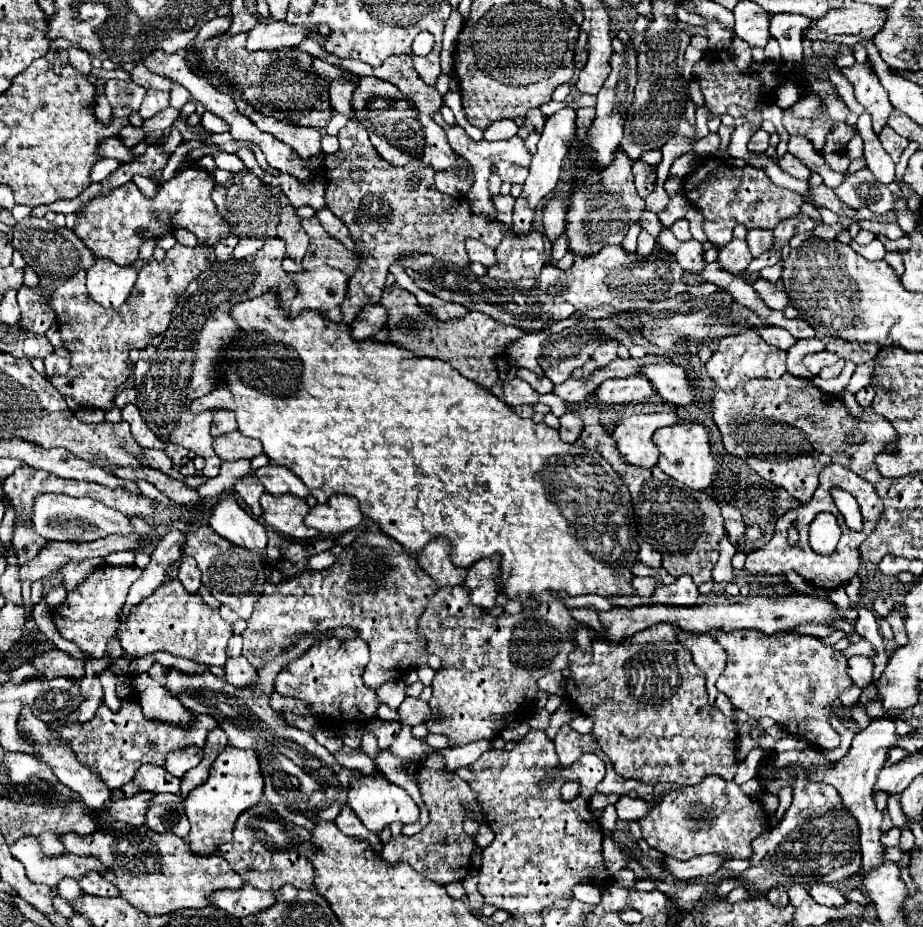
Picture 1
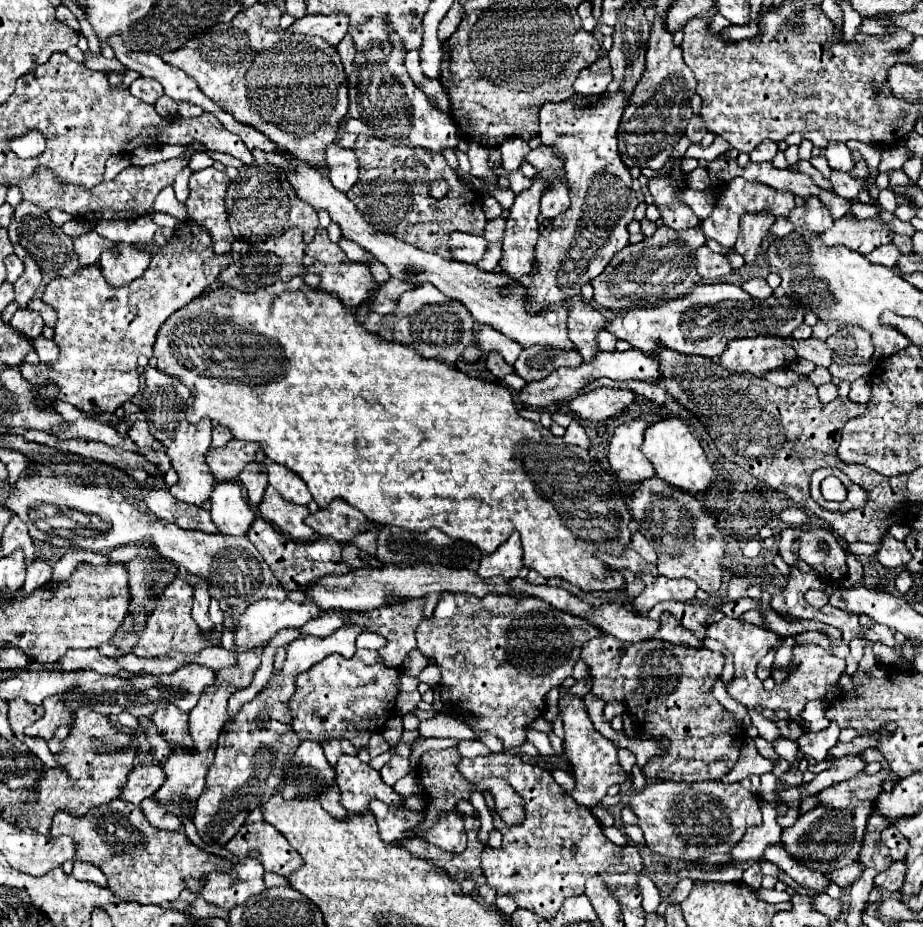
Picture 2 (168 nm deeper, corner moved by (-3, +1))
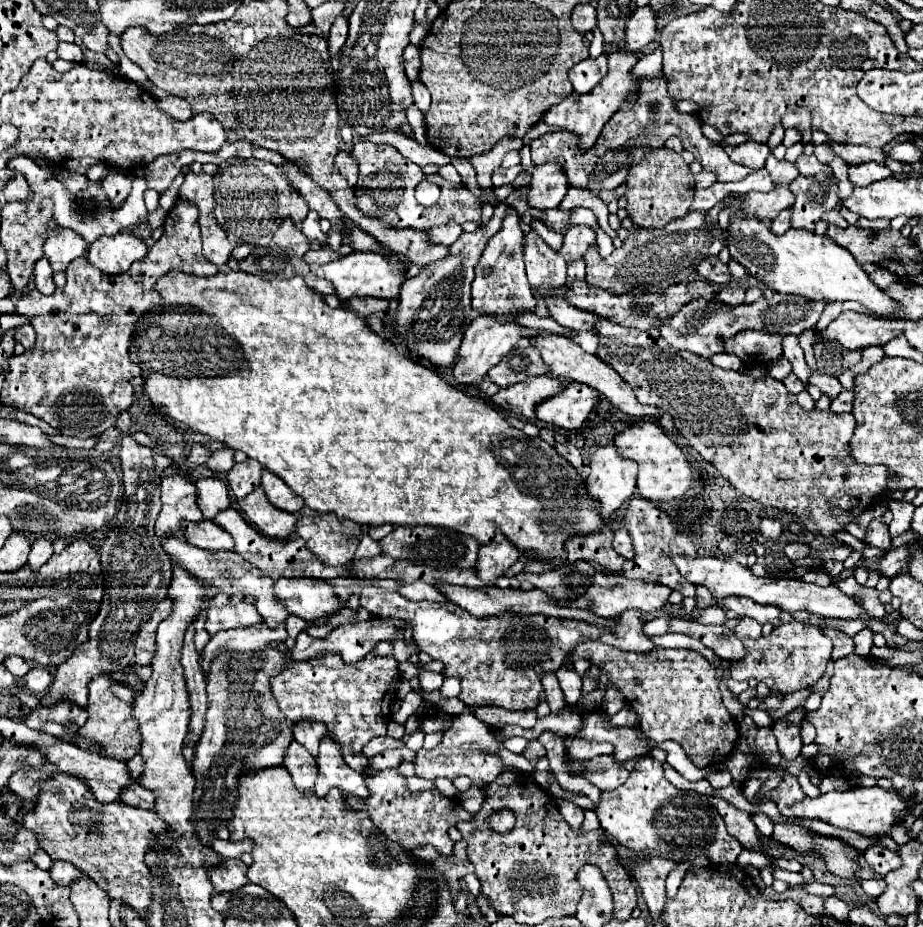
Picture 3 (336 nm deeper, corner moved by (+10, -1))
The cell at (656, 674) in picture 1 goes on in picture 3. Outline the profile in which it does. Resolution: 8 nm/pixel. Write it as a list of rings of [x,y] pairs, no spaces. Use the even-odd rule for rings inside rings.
[[[589,640],[579,644],[573,656],[589,658],[589,662],[609,678],[609,684],[615,686],[625,696],[629,708],[637,712],[639,726],[649,738],[657,742],[675,740],[697,768],[705,768],[713,764],[715,756],[727,756],[735,750],[739,740],[737,722],[721,702],[715,668],[701,654],[667,648],[633,654],[599,640]]]

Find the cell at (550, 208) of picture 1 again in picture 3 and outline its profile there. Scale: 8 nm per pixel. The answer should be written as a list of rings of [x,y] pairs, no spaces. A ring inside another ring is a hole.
[[[545,164],[533,168],[529,186],[529,204],[533,208],[539,210],[559,208],[567,190],[569,190],[567,178],[557,164]]]

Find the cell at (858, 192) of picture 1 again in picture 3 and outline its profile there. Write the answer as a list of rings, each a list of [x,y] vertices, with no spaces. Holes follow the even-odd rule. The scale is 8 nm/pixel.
[[[799,156],[797,158],[797,170],[803,174],[803,176],[815,176],[815,174],[821,174],[821,172],[825,172],[825,174],[829,174],[831,172],[831,168],[827,166],[827,164],[821,164],[815,156]]]

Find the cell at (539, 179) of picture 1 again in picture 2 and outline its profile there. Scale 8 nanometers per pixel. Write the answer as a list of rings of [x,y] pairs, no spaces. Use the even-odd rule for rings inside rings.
[[[534,178],[534,184],[532,188],[520,192],[514,200],[514,206],[510,210],[510,216],[506,220],[506,228],[504,228],[504,254],[498,262],[498,268],[496,272],[500,274],[506,274],[510,280],[514,282],[520,282],[522,276],[530,274],[532,272],[532,258],[534,258],[534,244],[536,244],[536,238],[540,234],[538,230],[538,220],[536,216],[540,214],[538,206],[540,206],[540,196],[546,192],[546,182]]]

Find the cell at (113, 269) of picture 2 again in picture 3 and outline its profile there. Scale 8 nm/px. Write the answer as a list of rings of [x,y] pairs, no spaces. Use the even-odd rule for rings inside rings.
[[[119,232],[115,236],[97,238],[87,254],[87,260],[105,274],[123,274],[135,260],[145,258],[147,244],[137,236]]]

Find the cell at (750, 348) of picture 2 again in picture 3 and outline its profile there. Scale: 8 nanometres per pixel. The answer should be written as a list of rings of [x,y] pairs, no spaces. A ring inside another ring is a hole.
[[[743,330],[733,338],[729,338],[729,342],[725,342],[725,352],[739,356],[741,362],[745,364],[751,364],[751,362],[771,364],[783,354],[781,336],[773,336],[757,330]]]

